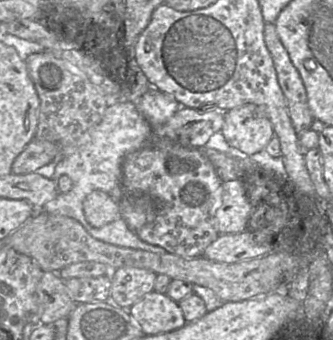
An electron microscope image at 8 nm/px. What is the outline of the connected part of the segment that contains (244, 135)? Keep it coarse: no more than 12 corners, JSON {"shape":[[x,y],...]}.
{"shape":[[255,104],[226,111],[221,133],[247,155],[275,136]]}

